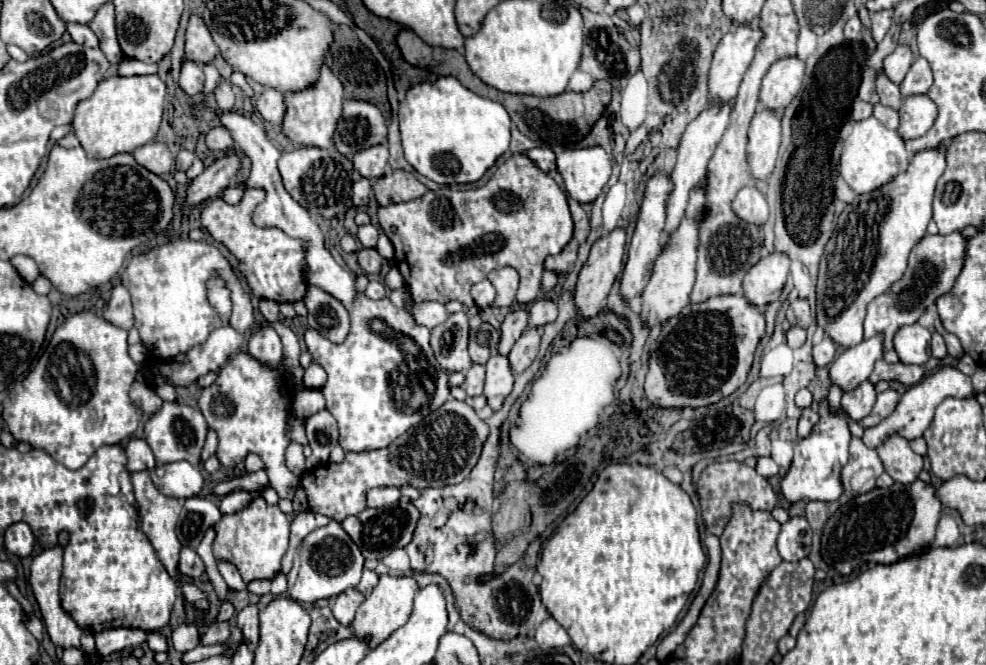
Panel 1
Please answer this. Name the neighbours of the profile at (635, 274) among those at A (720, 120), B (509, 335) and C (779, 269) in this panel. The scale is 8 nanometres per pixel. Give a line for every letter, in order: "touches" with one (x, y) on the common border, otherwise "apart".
A: touches (665, 206)
B: apart
C: apart

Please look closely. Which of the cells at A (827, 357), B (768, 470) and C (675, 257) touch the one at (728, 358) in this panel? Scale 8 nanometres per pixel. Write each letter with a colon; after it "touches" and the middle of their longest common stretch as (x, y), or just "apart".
A: apart
B: apart
C: touches (681, 310)

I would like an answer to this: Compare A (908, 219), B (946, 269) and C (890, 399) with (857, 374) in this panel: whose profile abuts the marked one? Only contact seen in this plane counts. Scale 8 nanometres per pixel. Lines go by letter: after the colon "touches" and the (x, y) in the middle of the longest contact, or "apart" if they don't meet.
A: touches (853, 346)
B: touches (882, 339)
C: apart

